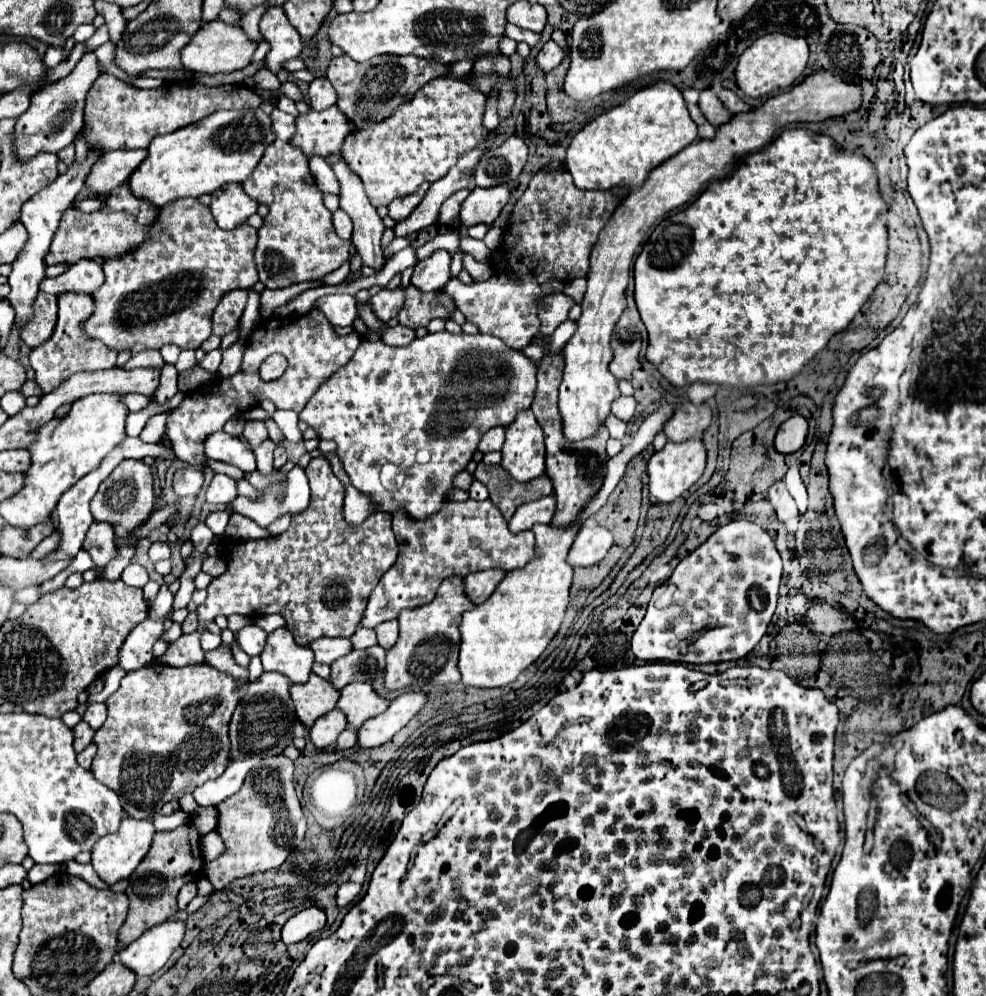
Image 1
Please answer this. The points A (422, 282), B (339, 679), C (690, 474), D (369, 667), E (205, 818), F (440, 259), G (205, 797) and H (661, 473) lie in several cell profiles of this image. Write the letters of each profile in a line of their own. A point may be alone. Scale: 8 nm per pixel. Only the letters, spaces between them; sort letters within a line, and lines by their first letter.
A F
B D
C H
E
G

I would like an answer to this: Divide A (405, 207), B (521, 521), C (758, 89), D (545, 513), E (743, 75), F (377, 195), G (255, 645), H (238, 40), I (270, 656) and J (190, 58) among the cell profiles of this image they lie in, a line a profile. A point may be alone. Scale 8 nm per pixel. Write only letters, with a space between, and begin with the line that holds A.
A
B D
C E
F
G
H J
I

